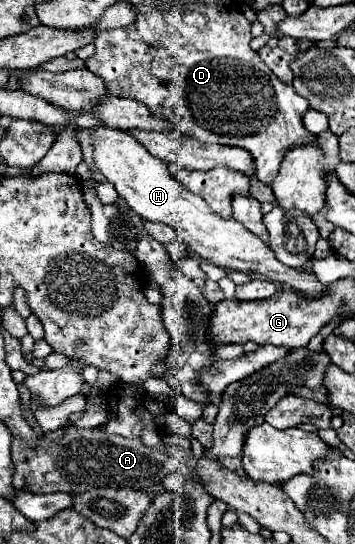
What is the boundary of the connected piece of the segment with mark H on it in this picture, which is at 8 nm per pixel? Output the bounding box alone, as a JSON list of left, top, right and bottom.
[91,125,325,297]

